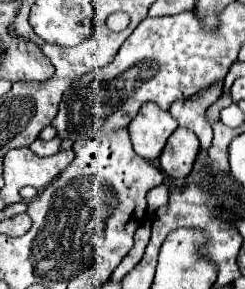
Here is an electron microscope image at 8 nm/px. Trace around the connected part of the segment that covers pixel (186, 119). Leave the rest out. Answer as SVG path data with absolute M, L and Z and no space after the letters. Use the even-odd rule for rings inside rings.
M221 83L211 87L211 91L201 91L199 95L193 95L191 99L183 99L179 103L173 103L169 113L177 119L179 127L187 127L191 129L199 141L201 147L209 147L211 139L213 139L213 129L209 125L209 121L205 119L205 111L209 105L213 105L219 95L221 95Z

